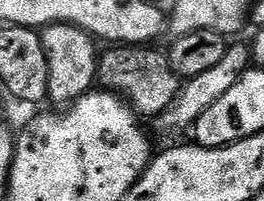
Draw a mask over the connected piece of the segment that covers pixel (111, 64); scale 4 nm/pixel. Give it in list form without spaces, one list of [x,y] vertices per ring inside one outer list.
[[[114,45],[103,50],[98,60],[97,82],[107,91],[121,95],[139,116],[157,120],[176,101],[180,80],[172,73],[170,60],[150,45]]]

